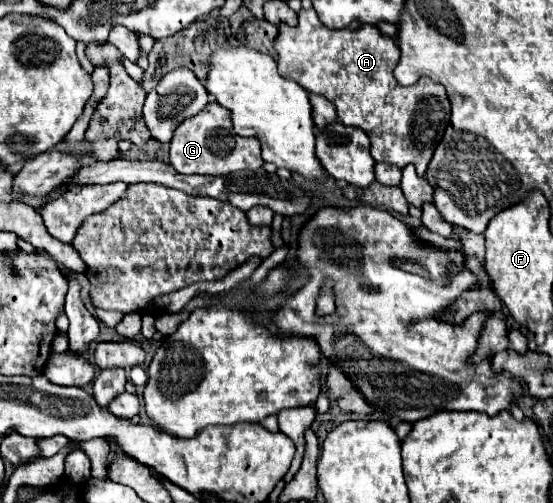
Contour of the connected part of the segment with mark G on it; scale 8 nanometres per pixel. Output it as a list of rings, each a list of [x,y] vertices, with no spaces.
[[[217,102],[207,104],[203,112],[199,112],[193,118],[183,120],[179,128],[175,130],[175,136],[171,140],[171,152],[169,152],[171,166],[181,174],[229,174],[237,170],[259,170],[263,166],[259,140],[255,138],[243,138],[233,130],[231,112]]]

